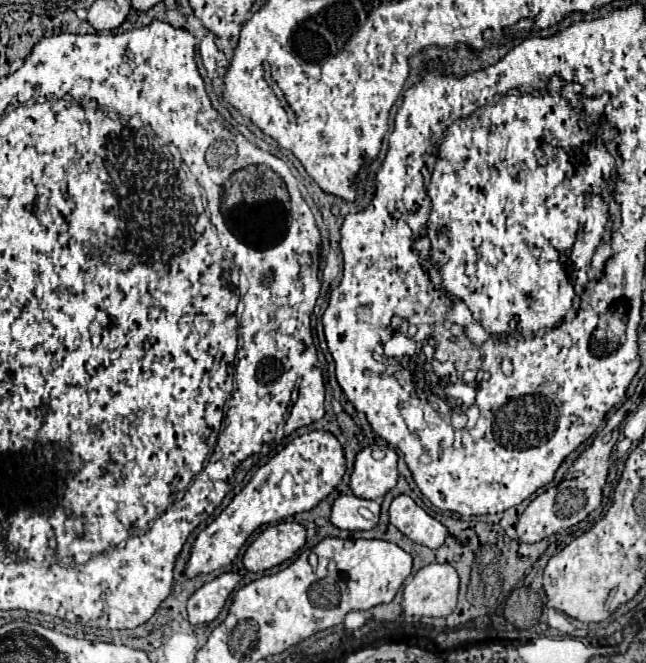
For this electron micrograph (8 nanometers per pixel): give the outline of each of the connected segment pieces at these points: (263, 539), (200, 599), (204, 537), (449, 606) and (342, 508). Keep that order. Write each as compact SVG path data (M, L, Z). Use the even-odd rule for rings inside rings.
M298 522L268 526L246 550L244 566L250 572L270 570L292 558L306 544L306 528Z
M226 572L198 588L188 600L190 624L206 624L216 620L238 582L240 576L236 572Z
M312 430L310 434L302 434L294 438L282 452L278 452L266 466L262 466L252 480L242 488L240 494L232 498L232 502L220 512L220 516L210 522L194 540L190 558L184 568L186 578L194 578L198 574L210 574L218 568L224 568L234 562L240 548L248 540L248 536L260 528L262 524L272 524L282 518L308 512L318 506L336 486L342 482L346 472L346 458L340 442L324 430ZM284 474L292 474L294 486L292 496L282 496L280 480Z
M430 564L404 586L402 610L410 616L452 614L458 602L458 574L450 564Z
M354 494L340 496L332 506L332 524L340 530L358 532L358 530L372 530L380 518L380 504L376 500L364 500ZM364 512L368 512L368 518Z

